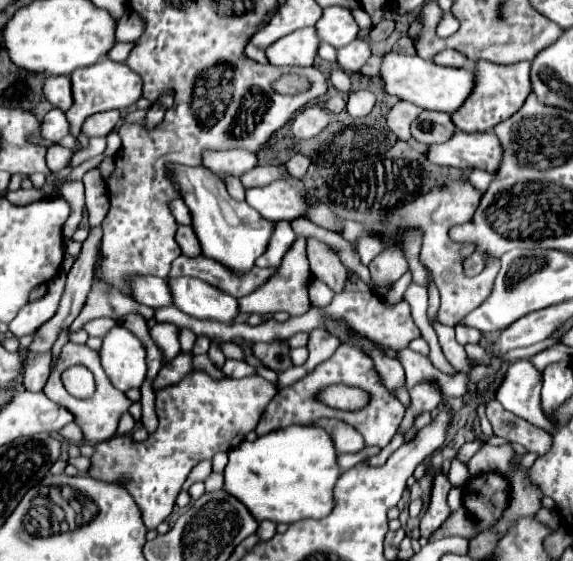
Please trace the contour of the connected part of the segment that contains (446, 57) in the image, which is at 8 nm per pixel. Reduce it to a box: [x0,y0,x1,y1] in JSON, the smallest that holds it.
[433,50,469,68]

